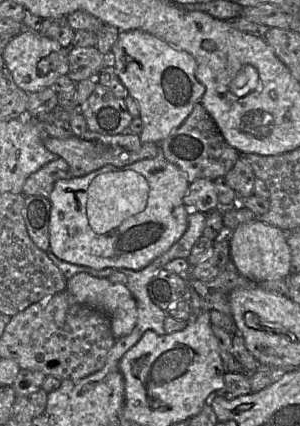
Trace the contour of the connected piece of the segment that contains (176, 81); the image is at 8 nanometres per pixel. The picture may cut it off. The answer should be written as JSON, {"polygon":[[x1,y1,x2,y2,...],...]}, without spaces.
{"polygon":[[120,31,108,58,113,58,118,78,137,103,143,124,139,135,142,142,159,144,185,121,205,92,195,75,195,59,146,31]]}

